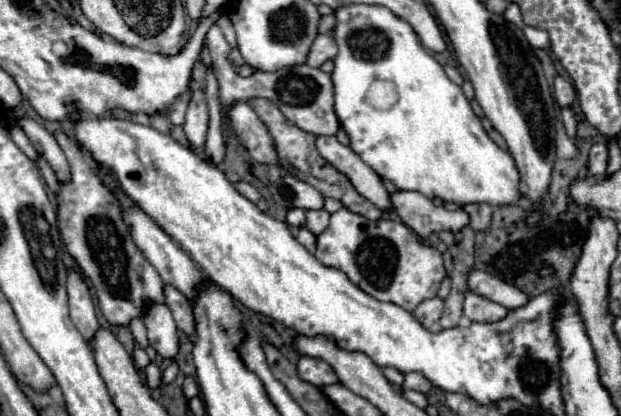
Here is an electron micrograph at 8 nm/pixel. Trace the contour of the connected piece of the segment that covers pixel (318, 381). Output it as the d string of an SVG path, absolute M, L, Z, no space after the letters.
M300 356L298 376L318 388L338 382L338 376L334 374L334 370L330 370L330 366L326 366L326 362L318 358L310 358L310 356Z

